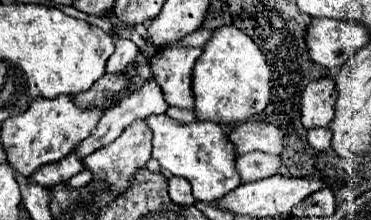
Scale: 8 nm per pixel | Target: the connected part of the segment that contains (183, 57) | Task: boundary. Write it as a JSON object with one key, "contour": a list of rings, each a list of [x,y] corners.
{"contour":[[[165,48],[151,58],[153,78],[161,86],[169,106],[187,110],[195,108],[191,76],[199,54],[201,48]]]}

